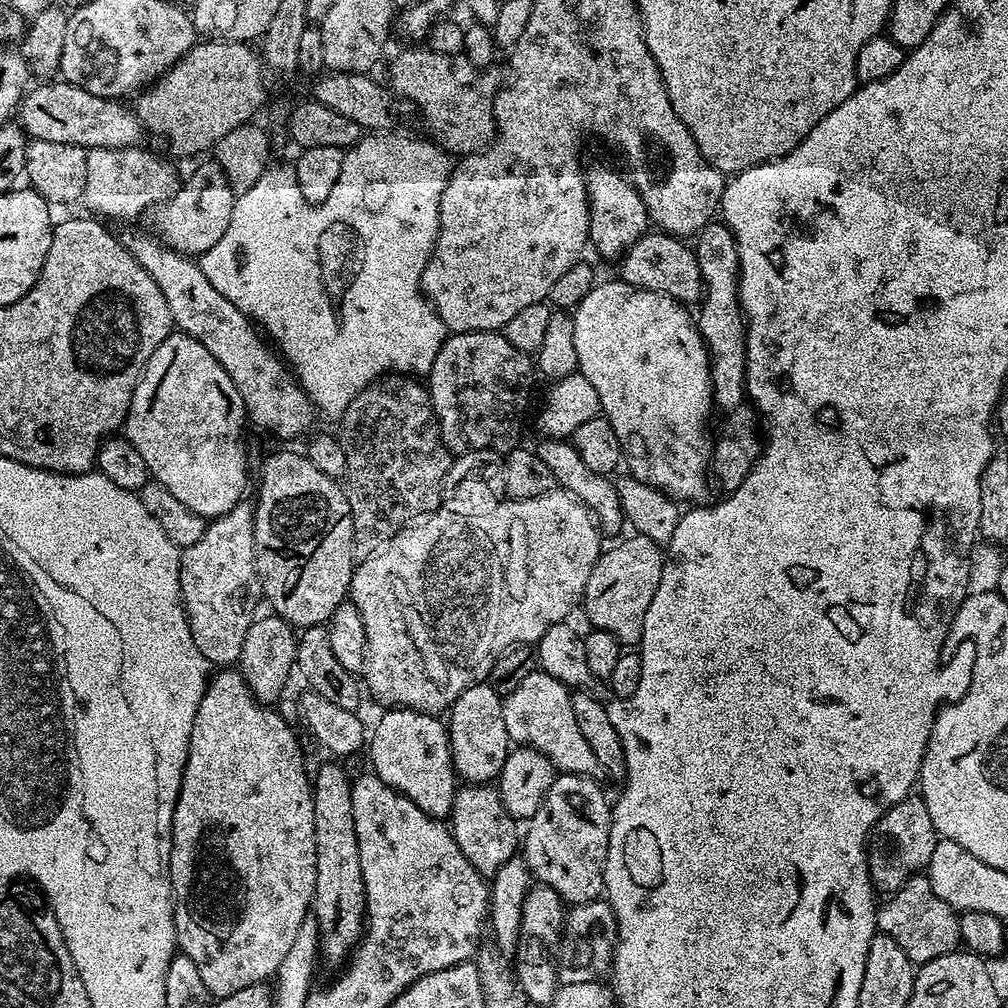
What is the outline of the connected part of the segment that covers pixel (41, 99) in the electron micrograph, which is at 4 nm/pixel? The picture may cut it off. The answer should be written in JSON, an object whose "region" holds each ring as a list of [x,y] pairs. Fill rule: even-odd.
{"region":[[[65,80],[39,84],[42,85],[27,91],[18,109],[18,122],[31,139],[65,143],[85,150],[135,148],[143,143],[144,124],[133,109],[120,106],[119,101],[90,94]]]}

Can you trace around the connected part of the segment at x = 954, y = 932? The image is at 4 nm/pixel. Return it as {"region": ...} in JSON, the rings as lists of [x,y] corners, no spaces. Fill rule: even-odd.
{"region":[[[927,875],[912,876],[885,900],[888,901],[885,904],[883,901],[876,909],[877,929],[883,935],[894,938],[894,942],[898,942],[898,946],[902,946],[906,958],[910,958],[912,965],[919,966],[934,958],[942,958],[942,954],[950,954],[961,947],[960,918],[957,909],[951,908],[949,904],[942,902],[942,898],[938,898],[938,894],[934,894],[934,886],[930,886]]]}

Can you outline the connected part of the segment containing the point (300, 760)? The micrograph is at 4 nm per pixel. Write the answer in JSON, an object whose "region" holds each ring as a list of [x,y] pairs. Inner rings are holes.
{"region":[[[220,670],[220,672],[211,677],[208,682],[208,689],[202,694],[202,702],[198,702],[198,714],[194,714],[194,730],[190,730],[190,746],[188,747],[188,757],[186,758],[186,766],[182,774],[182,786],[180,793],[176,799],[174,806],[174,818],[172,819],[172,845],[170,846],[170,866],[168,873],[170,874],[170,882],[172,883],[172,913],[174,914],[174,926],[176,927],[176,943],[179,951],[186,958],[190,958],[190,962],[194,962],[195,968],[198,970],[202,983],[206,986],[209,997],[219,998],[229,996],[230,994],[238,994],[238,990],[246,990],[246,986],[254,986],[271,981],[276,975],[278,966],[282,966],[282,962],[286,958],[286,954],[290,951],[290,945],[294,943],[294,938],[298,934],[298,926],[302,926],[304,917],[309,915],[310,909],[314,904],[316,895],[316,843],[314,842],[314,802],[312,801],[312,780],[310,772],[304,769],[304,752],[300,749],[300,744],[296,741],[296,732],[275,712],[275,707],[269,706],[267,703],[261,703],[256,699],[254,693],[251,692],[250,686],[243,678],[243,674],[239,670]]]}

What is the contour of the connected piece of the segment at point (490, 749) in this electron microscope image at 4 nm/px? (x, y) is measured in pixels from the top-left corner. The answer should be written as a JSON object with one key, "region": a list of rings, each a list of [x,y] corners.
{"region":[[[491,683],[475,684],[452,703],[446,716],[452,765],[457,777],[470,784],[486,784],[500,775],[510,751],[506,722],[502,718],[504,701]]]}

